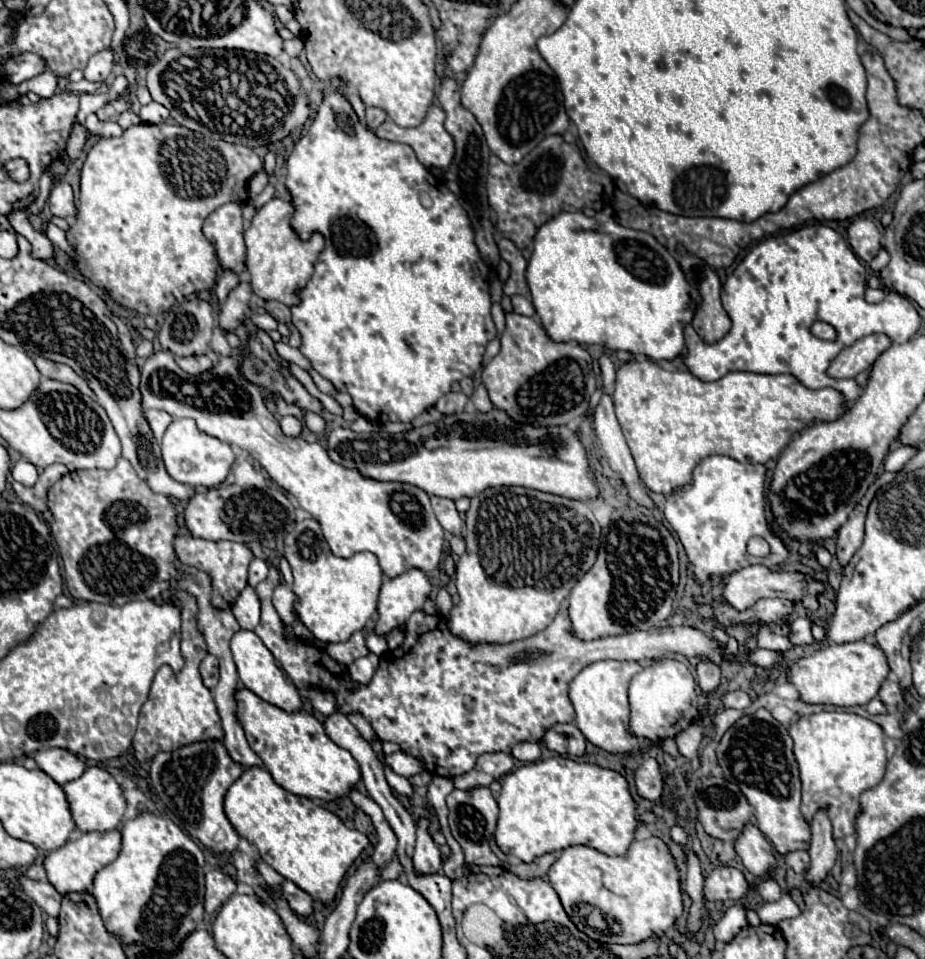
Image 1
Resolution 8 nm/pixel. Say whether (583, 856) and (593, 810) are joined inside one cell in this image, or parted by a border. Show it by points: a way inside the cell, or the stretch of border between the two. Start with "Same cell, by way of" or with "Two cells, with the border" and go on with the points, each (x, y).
Two cells, with the border (557, 854), (564, 849), (568, 849), (568, 847), (585, 845), (609, 856), (620, 856), (626, 854), (633, 840), (637, 838)

